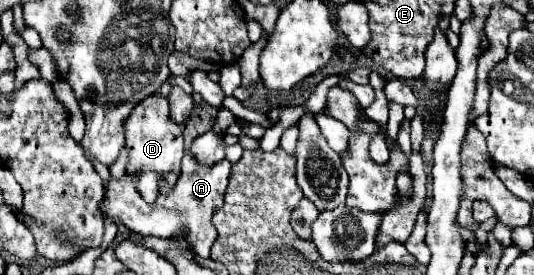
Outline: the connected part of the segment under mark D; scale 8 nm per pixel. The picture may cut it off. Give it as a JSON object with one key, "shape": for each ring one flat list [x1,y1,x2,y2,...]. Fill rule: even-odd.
{"shape":[[149,95,141,103,135,105,127,119,127,135,125,135,125,147,129,149,129,163,127,171,139,177,139,193,147,203,153,203,159,195,159,179,167,179,169,183,175,183,181,171,181,159,183,159,183,131,181,127,169,117,169,101,163,95]]}

